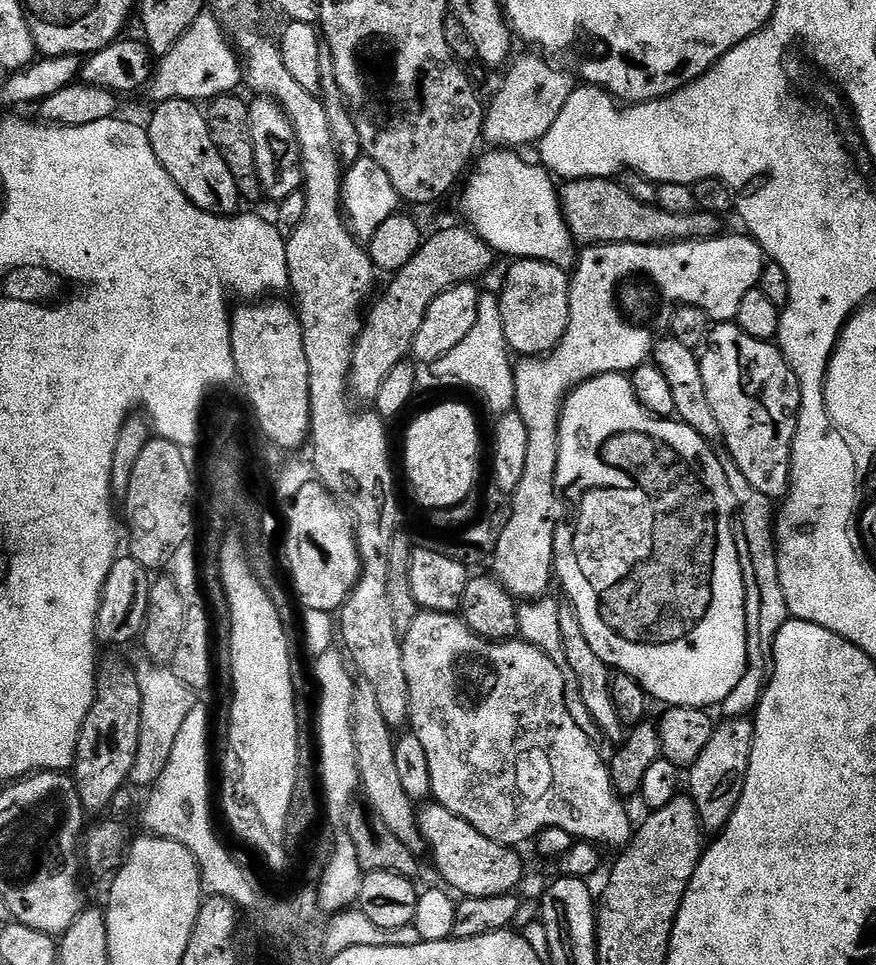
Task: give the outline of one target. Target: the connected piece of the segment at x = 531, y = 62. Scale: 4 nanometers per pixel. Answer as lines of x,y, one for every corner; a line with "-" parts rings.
517,55
511,61
510,67
503,73
504,85
497,90
492,105
487,105
482,136
497,149
520,150
523,144
535,145
546,130
554,126
554,118
558,118
568,97
570,84
543,60
543,55
532,55
536,56

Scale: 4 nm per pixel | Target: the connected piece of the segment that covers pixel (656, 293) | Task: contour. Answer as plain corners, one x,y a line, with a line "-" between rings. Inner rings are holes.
721,234
711,240
678,240
674,244
594,244
579,253
571,273
573,276
570,276
568,328
564,337
547,355
517,359
512,374
512,386
516,393
514,410
522,422
526,422
526,470
511,497
512,513
506,522
506,530
502,530
502,538
498,538
491,553
491,571
513,596
521,601
533,601
543,597
549,591
548,583
554,580
556,511
562,500
556,487
560,412
564,409
568,393
598,375
611,372
631,374
638,366
649,363
657,339
663,333
660,331
666,328
665,321
664,324
660,321
660,296
669,300
672,306
693,304
706,310
709,321
735,321
742,298
759,285
765,263
766,257
760,245
747,234

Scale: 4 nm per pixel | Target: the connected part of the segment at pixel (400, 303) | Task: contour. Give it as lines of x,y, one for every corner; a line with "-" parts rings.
468,226
444,228
421,243
418,254
414,254
414,258
410,258
410,262
406,262
406,266
402,266
402,270
389,279
392,281
388,289
380,297
375,297
377,300
376,305
375,300
371,305
372,313
370,308
363,317
360,336
352,350
348,375
351,395
357,401
375,401
390,370
409,359
412,343
422,326
422,318
426,318
426,310
430,310
430,302
454,286
479,281
479,276
491,270
492,258
492,248

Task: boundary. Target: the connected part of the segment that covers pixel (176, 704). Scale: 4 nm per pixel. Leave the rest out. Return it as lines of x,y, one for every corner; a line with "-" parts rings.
144,660
144,663
138,664
135,669
139,690
142,693
142,721
139,726
138,752
129,781
133,785
136,783
146,788
154,784
161,776
162,770
166,768
174,742
177,741
186,718
197,707
198,700
197,693
192,688
186,687
167,665

